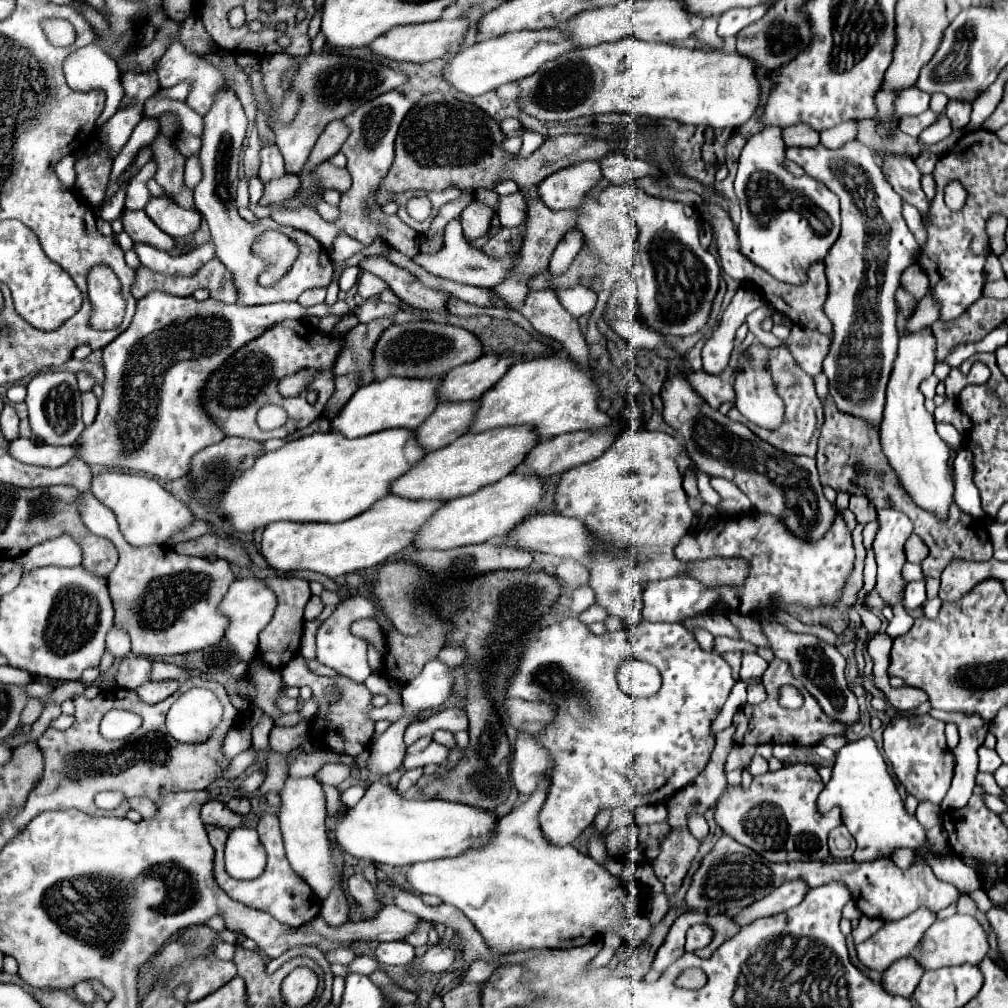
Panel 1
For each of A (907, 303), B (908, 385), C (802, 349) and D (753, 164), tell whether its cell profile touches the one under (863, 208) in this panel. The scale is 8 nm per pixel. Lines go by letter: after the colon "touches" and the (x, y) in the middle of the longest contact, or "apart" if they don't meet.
A: touches (896, 301)
B: touches (890, 372)
C: touches (826, 353)
D: touches (839, 207)

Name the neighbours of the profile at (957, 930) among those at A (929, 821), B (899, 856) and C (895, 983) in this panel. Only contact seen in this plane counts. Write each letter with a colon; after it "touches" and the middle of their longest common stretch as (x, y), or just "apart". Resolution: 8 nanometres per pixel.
A: apart
B: apart
C: touches (917, 963)

